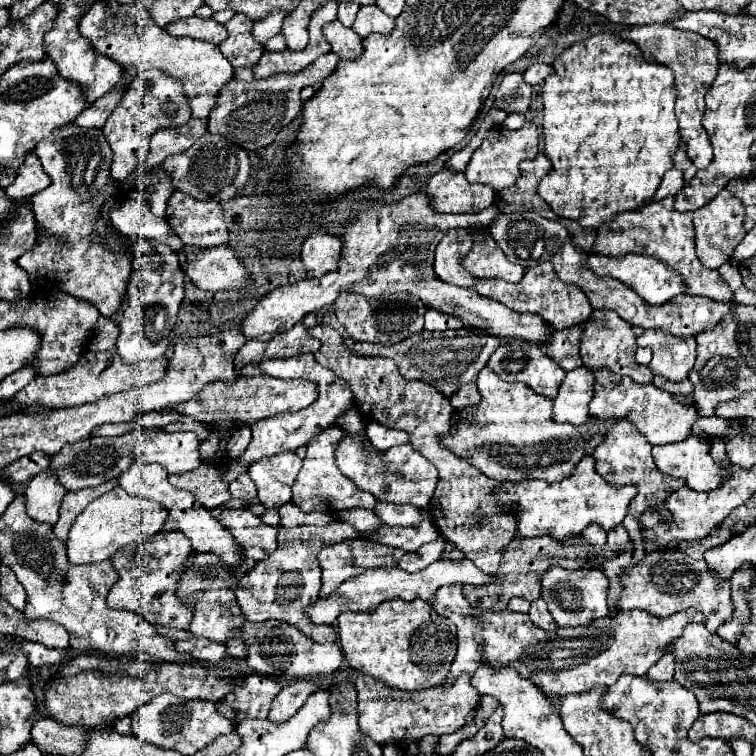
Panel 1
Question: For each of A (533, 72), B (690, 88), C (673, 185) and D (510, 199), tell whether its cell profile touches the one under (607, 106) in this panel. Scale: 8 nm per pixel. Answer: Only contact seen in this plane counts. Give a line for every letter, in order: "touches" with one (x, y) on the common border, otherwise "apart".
A: touches (548, 75)
B: touches (658, 64)
C: touches (665, 172)
D: touches (538, 185)

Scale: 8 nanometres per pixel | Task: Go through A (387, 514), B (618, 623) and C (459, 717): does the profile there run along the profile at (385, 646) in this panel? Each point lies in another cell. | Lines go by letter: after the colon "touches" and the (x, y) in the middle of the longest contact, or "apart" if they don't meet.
A: apart
B: touches (456, 636)
C: touches (397, 688)

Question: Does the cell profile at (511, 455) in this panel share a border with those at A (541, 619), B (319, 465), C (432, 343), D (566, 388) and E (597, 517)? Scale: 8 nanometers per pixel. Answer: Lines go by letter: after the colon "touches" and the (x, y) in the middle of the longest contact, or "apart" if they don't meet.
A: apart
B: apart
C: touches (479, 372)
D: touches (556, 421)
E: touches (546, 480)

